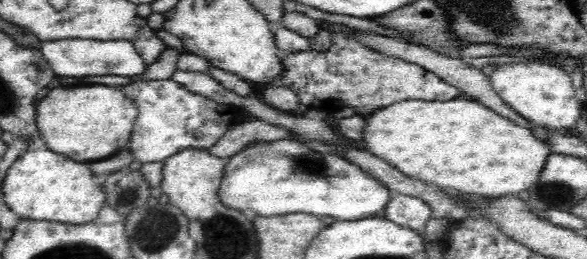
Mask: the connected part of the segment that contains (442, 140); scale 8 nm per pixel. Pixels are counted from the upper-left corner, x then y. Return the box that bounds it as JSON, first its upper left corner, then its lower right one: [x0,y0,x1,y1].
[365,96,554,197]

